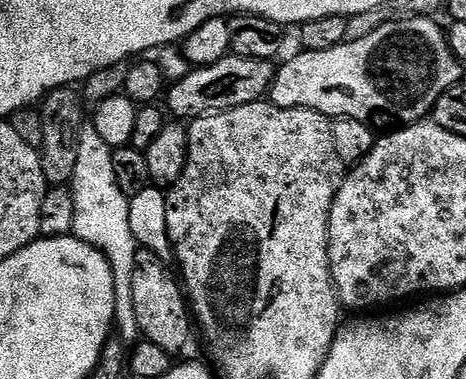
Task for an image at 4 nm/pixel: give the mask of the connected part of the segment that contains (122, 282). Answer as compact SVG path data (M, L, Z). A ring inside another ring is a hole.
M92 122L82 123L81 134L77 137L77 161L71 191L75 204L73 235L98 248L108 258L115 282L115 332L122 345L132 346L142 339L139 322L135 318L135 298L131 298L131 277L135 275L139 245L135 234L131 234L130 197L125 196L123 190L119 190L119 182L115 182L113 149L99 138L99 134L95 134Z

